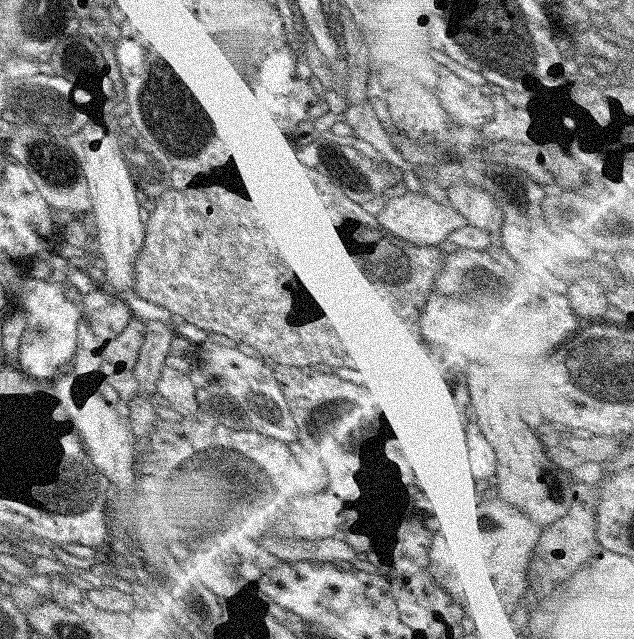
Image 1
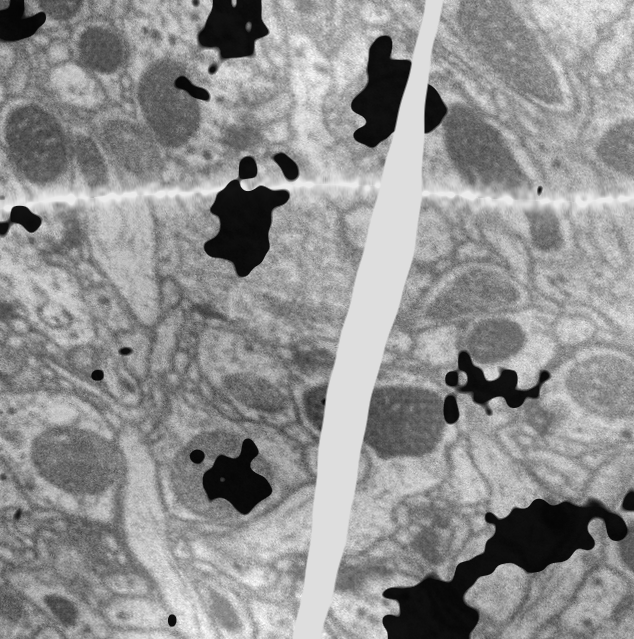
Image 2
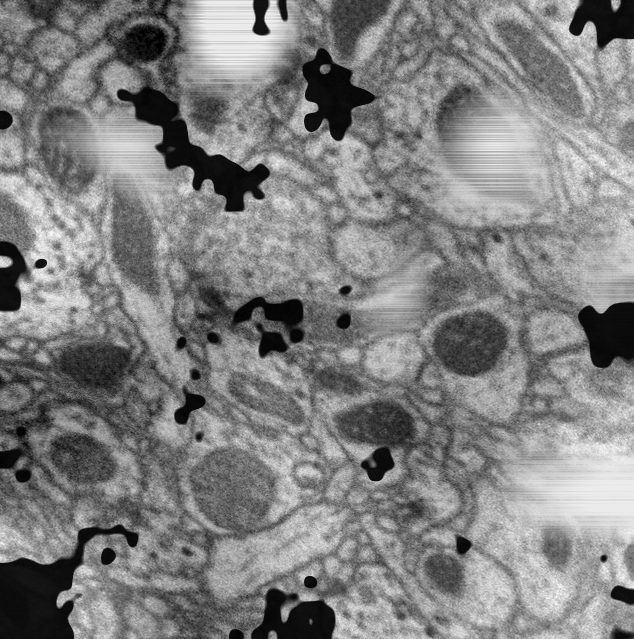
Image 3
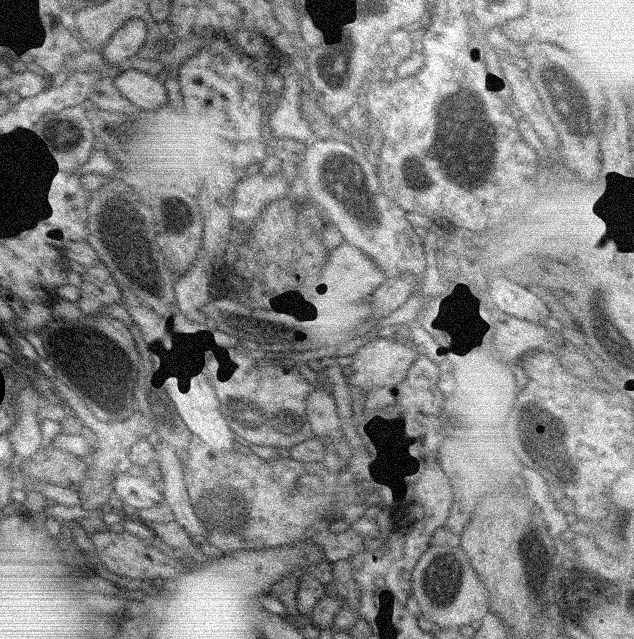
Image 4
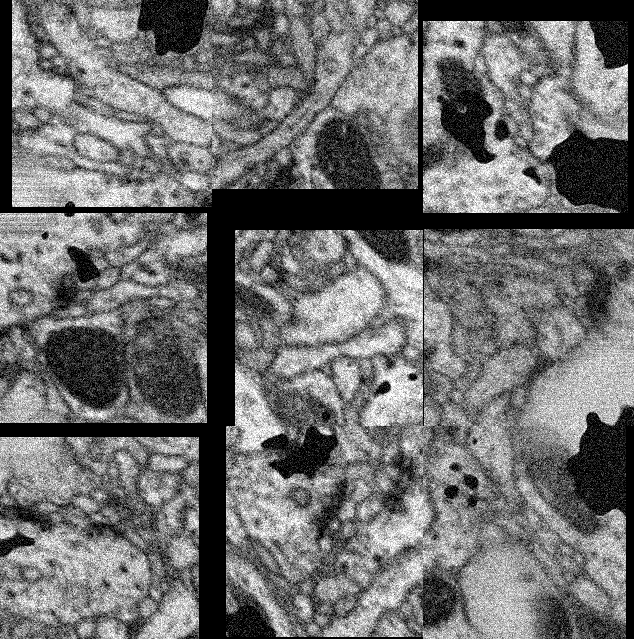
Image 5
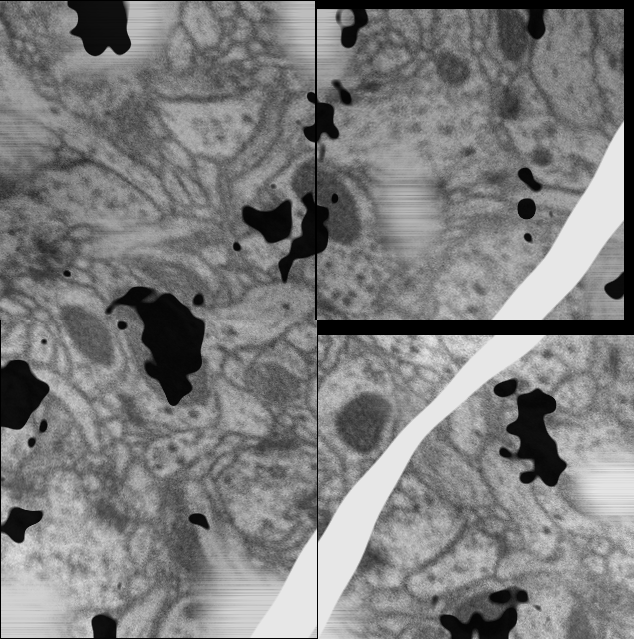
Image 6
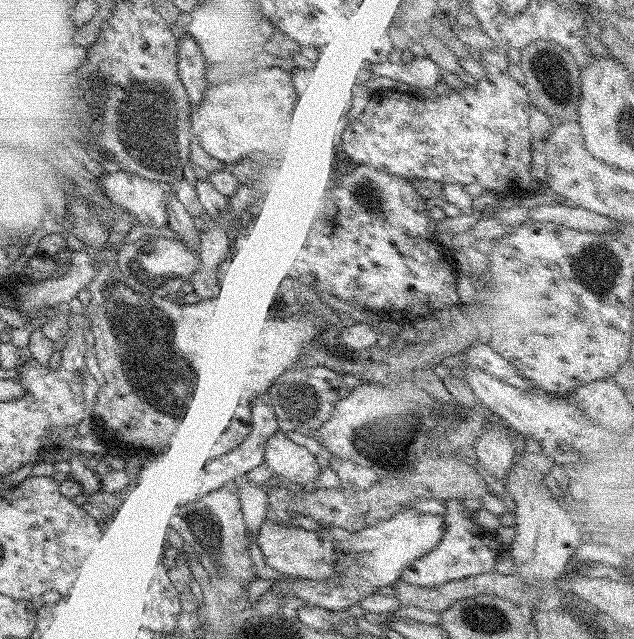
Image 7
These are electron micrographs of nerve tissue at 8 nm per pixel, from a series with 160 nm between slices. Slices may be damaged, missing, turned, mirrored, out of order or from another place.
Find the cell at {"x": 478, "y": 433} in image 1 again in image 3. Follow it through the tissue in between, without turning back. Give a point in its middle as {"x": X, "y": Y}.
{"x": 431, "y": 496}

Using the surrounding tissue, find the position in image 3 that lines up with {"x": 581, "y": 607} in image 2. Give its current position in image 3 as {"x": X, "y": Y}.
{"x": 581, "y": 622}

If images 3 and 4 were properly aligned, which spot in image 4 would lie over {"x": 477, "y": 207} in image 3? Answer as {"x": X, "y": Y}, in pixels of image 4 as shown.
{"x": 458, "y": 214}

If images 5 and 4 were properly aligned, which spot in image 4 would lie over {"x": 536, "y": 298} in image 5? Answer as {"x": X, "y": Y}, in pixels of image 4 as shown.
{"x": 519, "y": 292}

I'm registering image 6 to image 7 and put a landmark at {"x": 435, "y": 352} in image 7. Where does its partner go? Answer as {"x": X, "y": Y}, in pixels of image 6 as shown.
{"x": 391, "y": 341}

